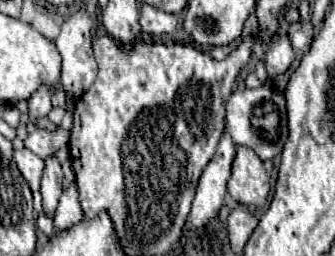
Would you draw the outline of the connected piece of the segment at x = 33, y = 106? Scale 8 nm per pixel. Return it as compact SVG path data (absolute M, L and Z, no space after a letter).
M39 86L29 98L29 118L33 122L41 114L49 114L49 112L51 112L51 88Z

